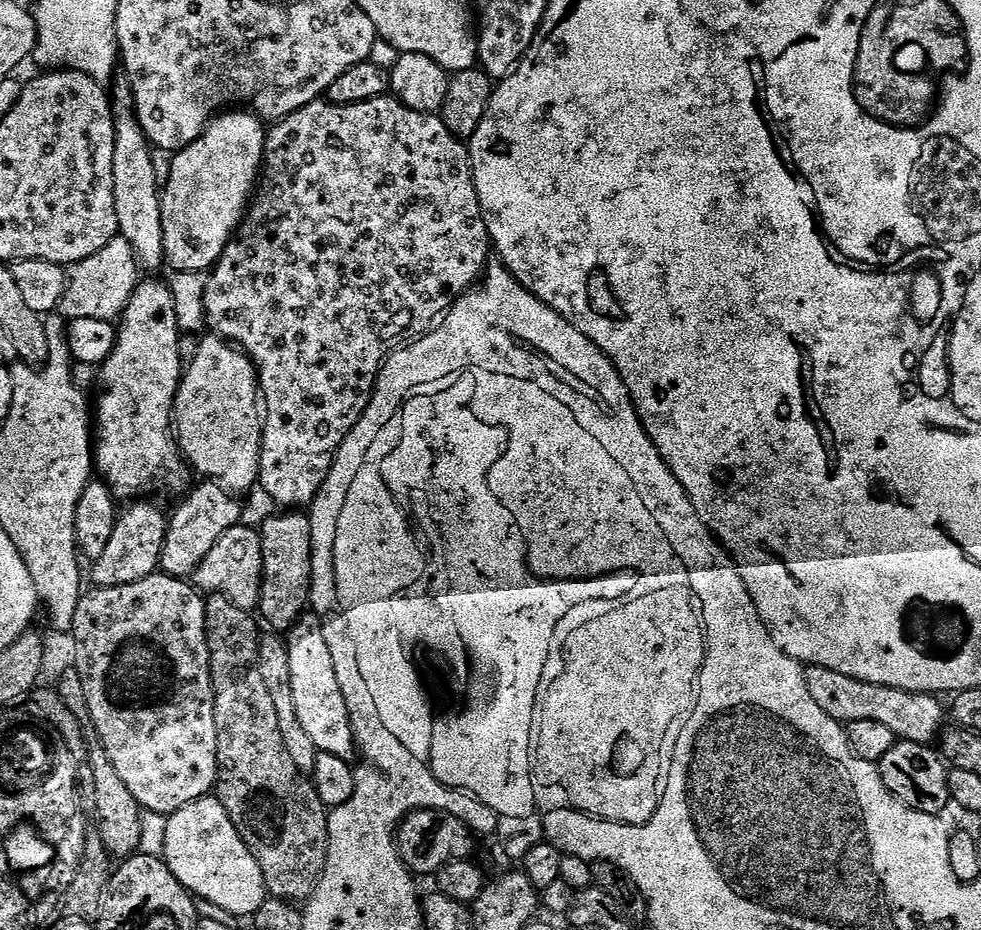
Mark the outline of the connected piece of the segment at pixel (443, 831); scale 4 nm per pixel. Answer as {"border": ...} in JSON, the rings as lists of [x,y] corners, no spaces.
{"border":[[[419,808],[398,825],[394,839],[408,871],[417,877],[432,878],[448,863],[454,863],[456,860],[471,861],[477,837],[474,835],[473,825],[462,822],[462,818],[454,814],[437,808]]]}

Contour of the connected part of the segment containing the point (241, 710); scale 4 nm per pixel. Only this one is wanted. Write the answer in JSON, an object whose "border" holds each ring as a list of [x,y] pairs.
{"border":[[[212,594],[207,597],[206,626],[208,645],[212,654],[212,681],[216,691],[216,721],[218,722],[218,762],[220,774],[214,789],[215,795],[228,812],[228,817],[256,855],[264,875],[267,891],[273,897],[289,902],[311,900],[322,874],[326,870],[328,853],[328,813],[316,793],[313,781],[290,758],[290,750],[280,729],[278,710],[266,686],[260,669],[260,642],[262,631],[256,625],[253,613],[238,606],[228,596]]]}

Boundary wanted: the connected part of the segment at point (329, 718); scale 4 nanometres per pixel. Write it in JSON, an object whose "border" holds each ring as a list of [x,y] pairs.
{"border":[[[308,614],[290,632],[287,641],[290,658],[290,680],[294,694],[294,706],[298,720],[317,750],[340,759],[348,760],[354,752],[352,718],[348,712],[348,702],[338,684],[338,674],[334,670],[334,658],[330,646],[326,644],[326,634],[321,621]]]}

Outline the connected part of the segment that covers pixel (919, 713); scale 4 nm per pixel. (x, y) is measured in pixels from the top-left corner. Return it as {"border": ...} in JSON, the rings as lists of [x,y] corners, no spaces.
{"border":[[[822,666],[805,667],[804,677],[806,686],[810,686],[810,698],[814,698],[814,702],[818,702],[818,706],[830,714],[830,718],[845,726],[854,722],[878,722],[887,726],[896,735],[897,741],[909,740],[927,745],[931,745],[945,727],[945,705],[943,708],[936,701],[939,699],[927,692],[907,692],[890,686],[878,686]]]}

